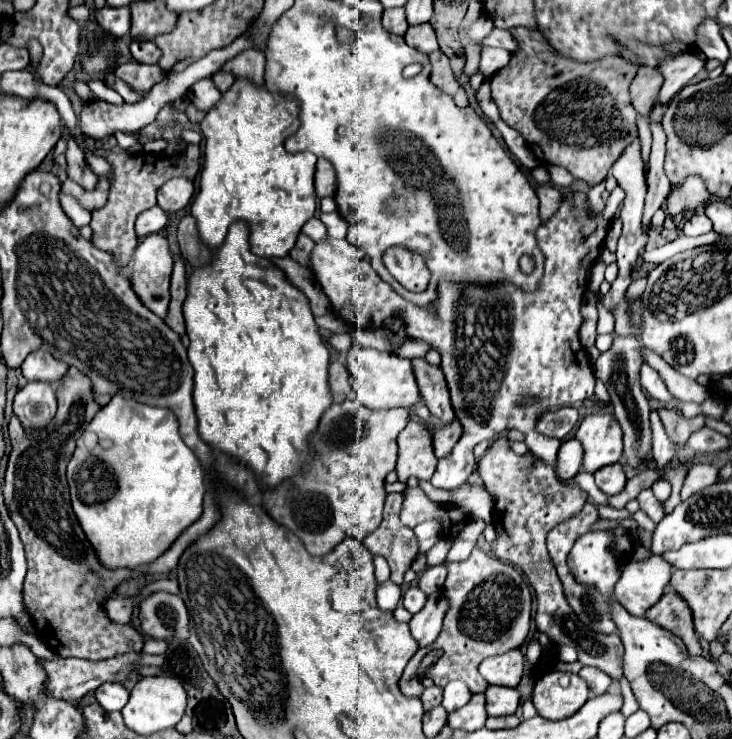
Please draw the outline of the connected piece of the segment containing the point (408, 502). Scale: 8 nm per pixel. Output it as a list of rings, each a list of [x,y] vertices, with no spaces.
[[[406,487],[402,495],[404,495],[402,523],[408,527],[416,527],[418,523],[426,520],[435,520],[441,525],[446,539],[456,539],[461,530],[468,524],[468,518],[465,514],[458,523],[451,523],[450,519],[454,513],[450,511],[450,505],[430,501],[420,487]]]

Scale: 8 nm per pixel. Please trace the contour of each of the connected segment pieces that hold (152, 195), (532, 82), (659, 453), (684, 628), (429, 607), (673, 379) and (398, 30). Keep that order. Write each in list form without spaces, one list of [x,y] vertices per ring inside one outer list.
[[[188,145],[188,151],[180,153],[180,155],[160,155],[160,153],[144,153],[144,155],[126,155],[126,151],[112,151],[106,157],[112,167],[114,167],[114,181],[110,187],[110,195],[108,195],[108,203],[102,209],[92,211],[92,221],[90,227],[94,231],[92,243],[98,249],[110,251],[118,263],[128,265],[136,245],[138,245],[138,237],[134,231],[134,221],[138,217],[138,213],[150,209],[157,204],[156,191],[166,183],[166,179],[174,179],[174,177],[186,177],[186,179],[194,179],[198,169],[200,169],[200,149],[198,145]]]
[[[516,29],[512,35],[520,41],[520,49],[490,81],[502,121],[524,135],[542,165],[562,165],[588,185],[602,183],[620,151],[636,135],[638,113],[628,95],[636,67],[610,55],[596,63],[576,63],[564,59],[540,31]]]
[[[658,413],[650,415],[650,423],[652,423],[652,455],[656,459],[656,467],[662,469],[662,467],[666,467],[674,459],[676,443],[672,443],[668,439]]]
[[[668,591],[646,613],[646,619],[652,621],[652,623],[658,623],[660,627],[664,627],[670,633],[674,633],[676,637],[680,637],[690,655],[700,655],[702,653],[698,635],[692,627],[692,611],[686,607],[686,603],[684,603],[684,599],[680,599],[680,595]]]
[[[432,593],[428,597],[428,603],[420,613],[416,613],[410,621],[412,637],[416,639],[418,647],[428,647],[436,641],[436,637],[442,631],[442,619],[448,611],[448,601],[442,593]]]
[[[642,349],[642,355],[644,355],[644,361],[646,361],[648,365],[652,365],[652,367],[660,373],[660,377],[664,379],[664,383],[668,385],[670,393],[672,393],[676,399],[680,399],[680,401],[704,403],[704,399],[710,397],[710,393],[708,393],[706,387],[702,387],[700,383],[696,383],[696,381],[680,375],[676,369],[668,367],[668,365],[666,365],[660,357],[656,357],[652,351]]]
[[[400,7],[398,9],[386,9],[382,23],[384,23],[384,29],[388,29],[390,33],[396,33],[396,35],[404,35],[408,29],[404,9],[400,9]]]

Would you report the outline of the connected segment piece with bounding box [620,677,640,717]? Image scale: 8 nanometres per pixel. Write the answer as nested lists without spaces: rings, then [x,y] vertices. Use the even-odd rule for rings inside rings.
[[[622,677],[622,679],[620,679],[620,687],[622,687],[622,695],[624,695],[622,715],[624,715],[624,717],[630,717],[632,713],[636,713],[636,711],[640,709],[640,705],[638,705],[638,701],[636,701],[636,697],[634,697],[634,693],[632,693],[630,683],[628,683],[628,679],[626,679],[626,677]]]

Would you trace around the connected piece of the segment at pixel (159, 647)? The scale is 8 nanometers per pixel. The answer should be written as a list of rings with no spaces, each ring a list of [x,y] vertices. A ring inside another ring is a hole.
[[[148,639],[144,643],[144,651],[152,653],[152,655],[164,655],[168,649],[168,641],[156,641],[156,639]]]

